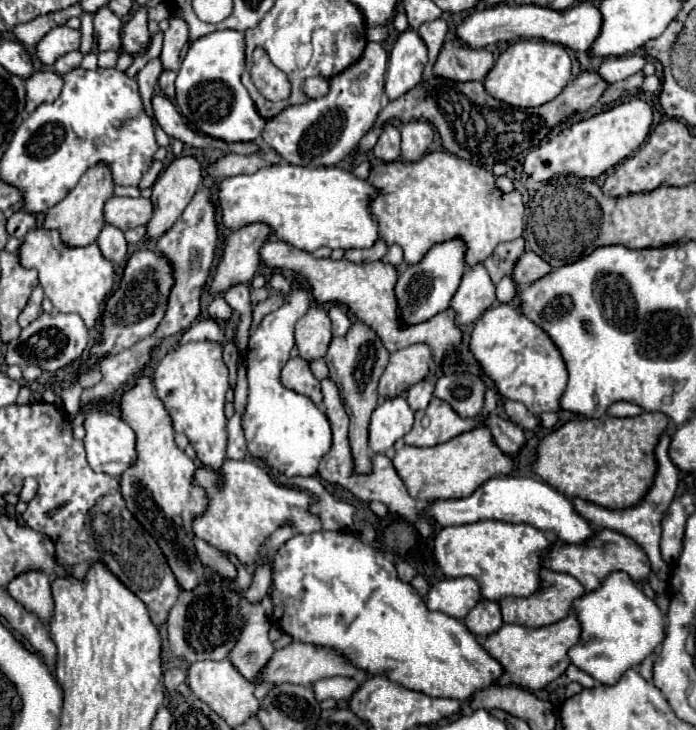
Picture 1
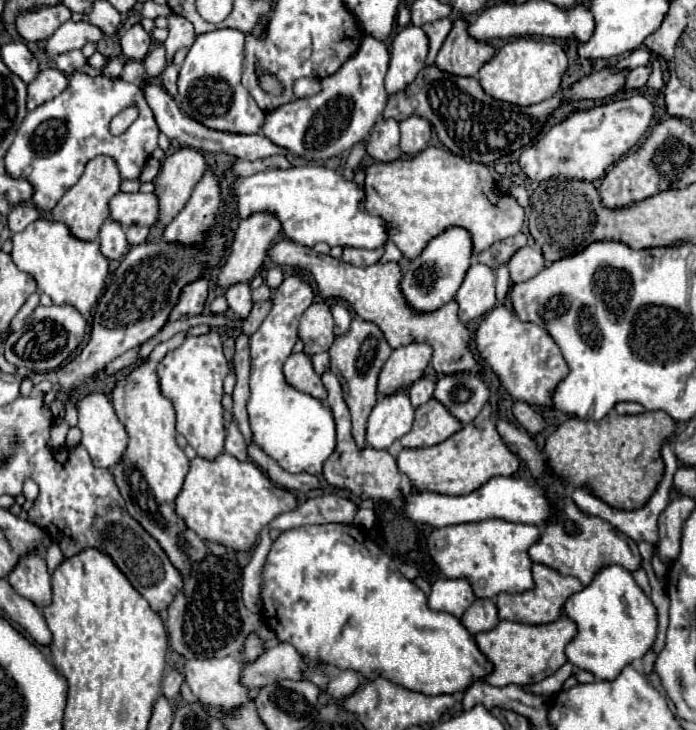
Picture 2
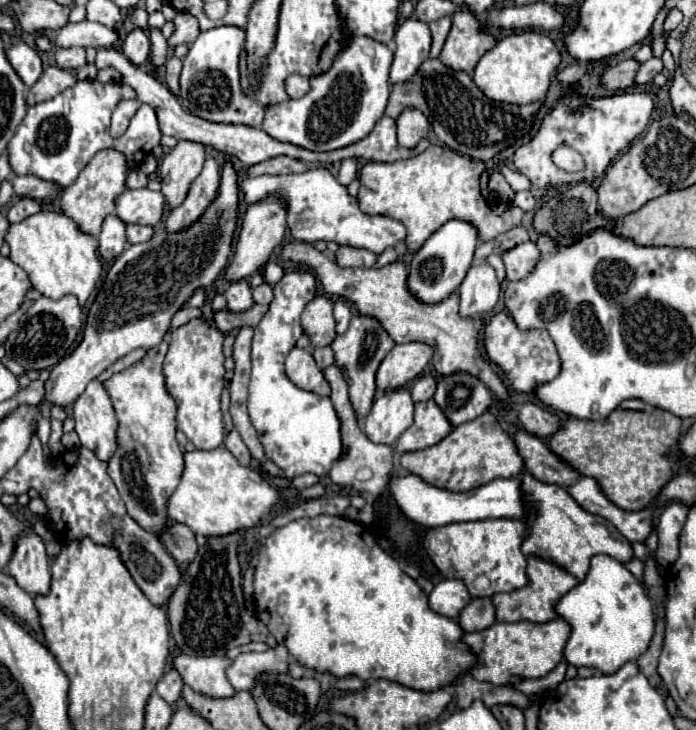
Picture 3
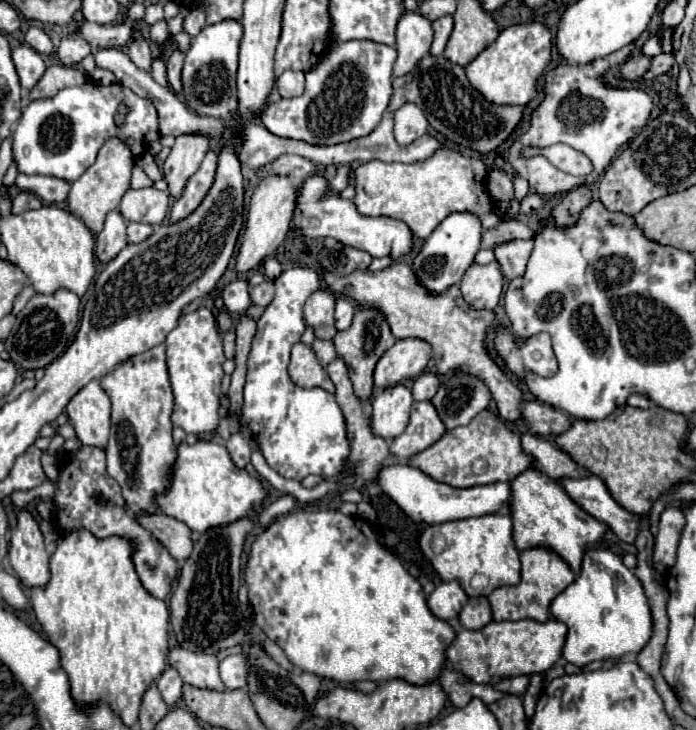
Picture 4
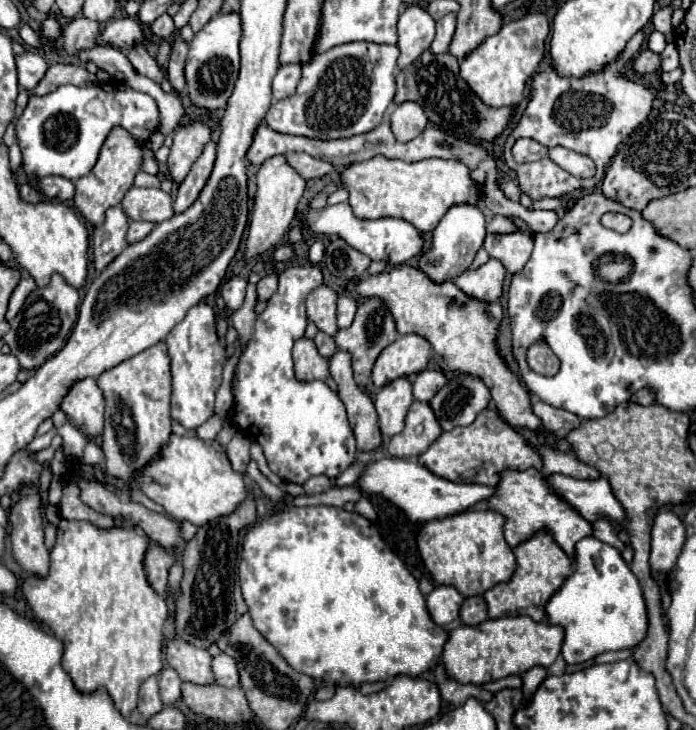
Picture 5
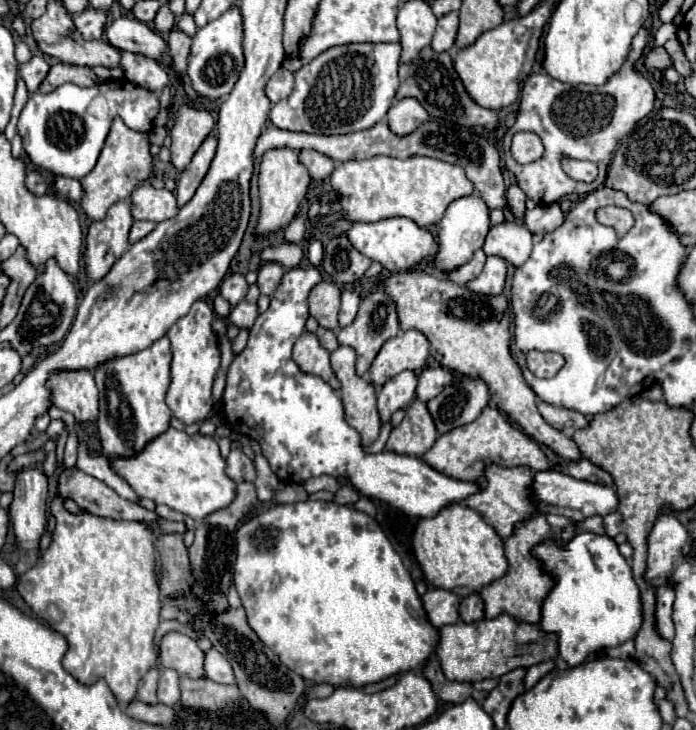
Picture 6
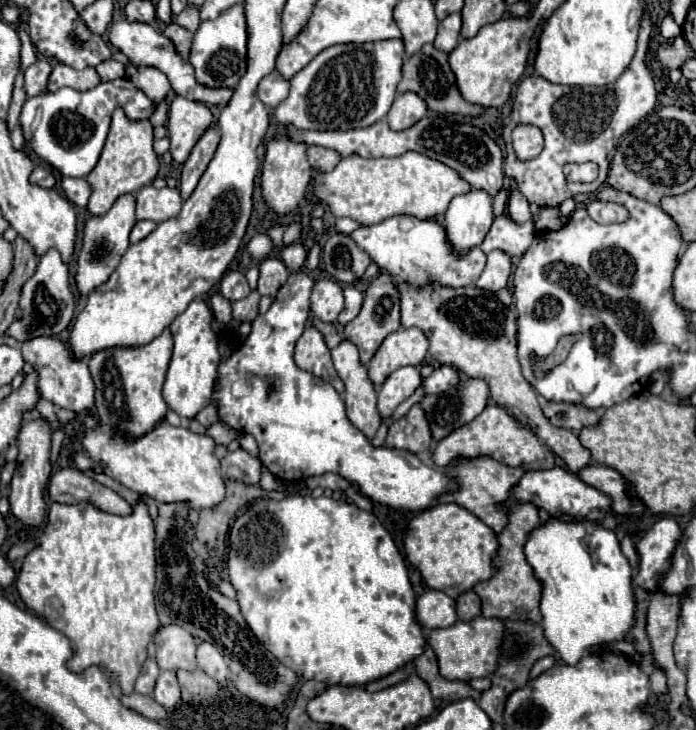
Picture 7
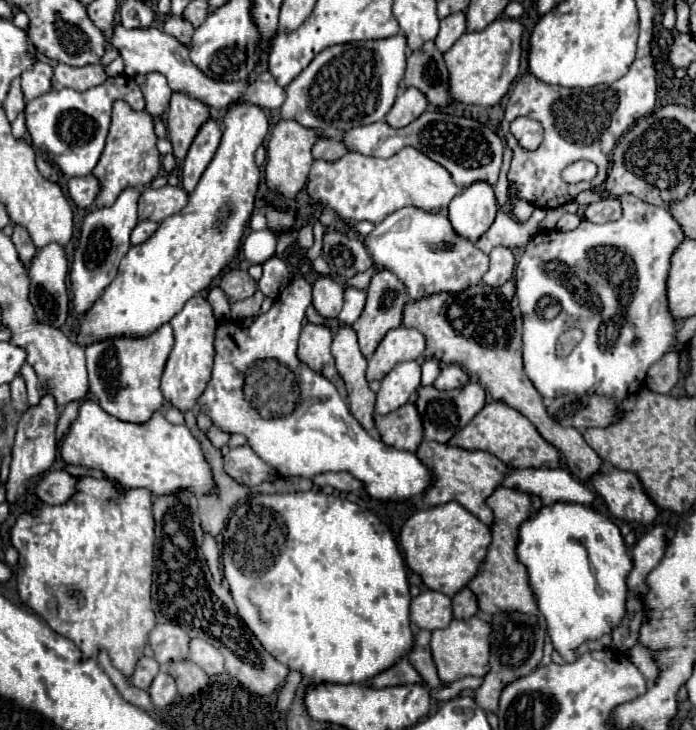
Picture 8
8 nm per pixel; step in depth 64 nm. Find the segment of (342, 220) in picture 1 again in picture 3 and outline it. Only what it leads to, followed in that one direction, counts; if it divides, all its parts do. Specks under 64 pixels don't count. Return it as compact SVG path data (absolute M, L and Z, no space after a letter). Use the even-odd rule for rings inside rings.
M310 168L300 174L262 174L256 178L246 178L240 182L240 190L244 192L244 202L248 206L276 196L286 204L286 222L294 240L302 240L314 244L318 240L336 242L340 246L354 246L366 248L370 252L382 254L388 246L398 246L404 236L406 228L388 216L368 216L360 210L358 198L348 194L348 188L342 186L330 170L324 168Z

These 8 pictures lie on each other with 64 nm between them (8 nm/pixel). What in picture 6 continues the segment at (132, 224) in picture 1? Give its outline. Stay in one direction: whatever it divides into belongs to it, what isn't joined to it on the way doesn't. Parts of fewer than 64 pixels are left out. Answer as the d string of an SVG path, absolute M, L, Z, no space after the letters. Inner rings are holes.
M142 184L130 194L130 210L134 220L162 222L176 216L176 196L166 188L156 190L150 184Z

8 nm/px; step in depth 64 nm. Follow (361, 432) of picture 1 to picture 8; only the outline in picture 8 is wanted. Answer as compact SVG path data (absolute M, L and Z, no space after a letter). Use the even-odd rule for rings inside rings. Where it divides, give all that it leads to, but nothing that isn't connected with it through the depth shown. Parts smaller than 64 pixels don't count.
M380 270L372 276L370 280L370 286L366 290L366 306L360 314L360 318L350 326L356 336L358 336L358 344L360 344L360 350L366 358L372 356L372 352L378 348L380 340L392 330L392 328L398 328L400 322L402 322L402 308L404 308L404 302L408 300L408 294L406 294L406 288L404 284L400 284L400 280L396 276L392 276L392 272L388 270Z

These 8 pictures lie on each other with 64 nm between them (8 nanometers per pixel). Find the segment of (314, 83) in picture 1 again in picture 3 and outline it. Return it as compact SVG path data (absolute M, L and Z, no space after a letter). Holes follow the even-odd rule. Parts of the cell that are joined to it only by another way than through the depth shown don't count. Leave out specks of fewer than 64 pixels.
M288 76L286 92L290 98L302 98L310 90L310 82L304 76Z

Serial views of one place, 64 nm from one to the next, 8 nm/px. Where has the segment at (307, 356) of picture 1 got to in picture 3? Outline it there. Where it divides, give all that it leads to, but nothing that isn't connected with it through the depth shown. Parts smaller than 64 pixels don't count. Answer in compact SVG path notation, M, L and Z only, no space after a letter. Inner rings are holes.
M316 296L302 312L302 328L310 340L312 348L330 346L336 338L332 316L332 302L326 296Z

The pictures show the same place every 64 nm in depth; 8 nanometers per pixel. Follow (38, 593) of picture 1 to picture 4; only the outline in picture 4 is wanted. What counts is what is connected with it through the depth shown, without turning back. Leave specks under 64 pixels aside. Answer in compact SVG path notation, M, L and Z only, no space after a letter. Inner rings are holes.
M20 512L10 540L10 566L24 588L42 588L50 580L48 552L36 520L30 512Z

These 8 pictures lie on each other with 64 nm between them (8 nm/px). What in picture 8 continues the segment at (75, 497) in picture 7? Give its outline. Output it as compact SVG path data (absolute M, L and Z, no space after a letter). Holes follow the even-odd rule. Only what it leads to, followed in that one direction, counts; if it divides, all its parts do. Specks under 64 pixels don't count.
M52 470L38 480L34 496L46 504L64 504L78 492L76 482L78 478L70 476L66 470Z

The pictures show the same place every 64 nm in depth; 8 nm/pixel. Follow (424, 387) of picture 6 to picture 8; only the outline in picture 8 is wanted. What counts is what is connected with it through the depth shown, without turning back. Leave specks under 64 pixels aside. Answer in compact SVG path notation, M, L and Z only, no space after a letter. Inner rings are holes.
M450 364L450 366L446 366L446 368L440 370L440 374L438 374L438 378L432 382L432 386L434 386L436 390L454 390L454 388L464 386L466 382L468 382L468 374L466 374L460 366Z

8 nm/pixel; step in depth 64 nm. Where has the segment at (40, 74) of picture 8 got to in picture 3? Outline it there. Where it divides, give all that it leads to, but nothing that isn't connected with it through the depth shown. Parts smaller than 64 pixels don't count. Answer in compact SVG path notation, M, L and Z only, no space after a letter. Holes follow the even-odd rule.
M24 42L10 46L6 50L6 56L8 56L10 66L16 70L16 74L22 78L22 82L26 86L32 86L40 78L40 74L42 74L40 56L30 46L26 46Z

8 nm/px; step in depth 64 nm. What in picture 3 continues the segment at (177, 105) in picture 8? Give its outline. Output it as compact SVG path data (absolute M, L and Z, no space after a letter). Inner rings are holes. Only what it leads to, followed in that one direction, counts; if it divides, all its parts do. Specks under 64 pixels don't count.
M180 140L176 148L172 148L170 154L162 158L162 164L158 168L158 178L162 184L160 192L164 194L170 210L178 208L184 202L190 184L202 172L204 160L206 160L204 144L192 144L188 140Z

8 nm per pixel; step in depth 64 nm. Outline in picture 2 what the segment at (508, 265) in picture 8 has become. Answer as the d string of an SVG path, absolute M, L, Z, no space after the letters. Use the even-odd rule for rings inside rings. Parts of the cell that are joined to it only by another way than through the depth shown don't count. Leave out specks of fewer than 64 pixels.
M474 262L468 268L468 274L464 276L464 282L454 298L460 306L458 318L462 322L476 320L494 308L496 304L494 284L496 284L496 276L488 266Z

